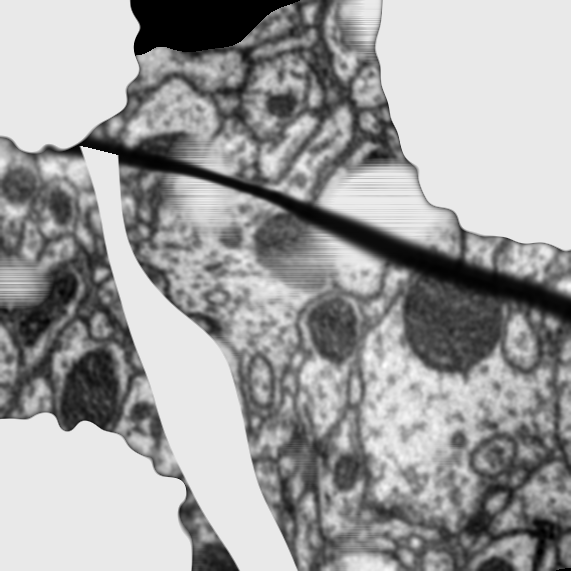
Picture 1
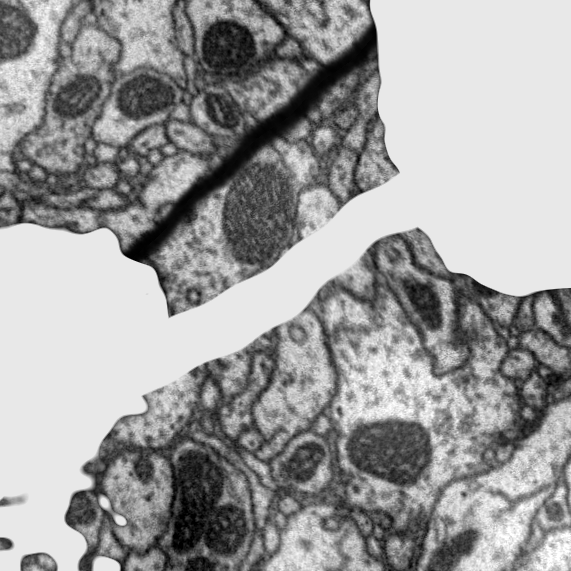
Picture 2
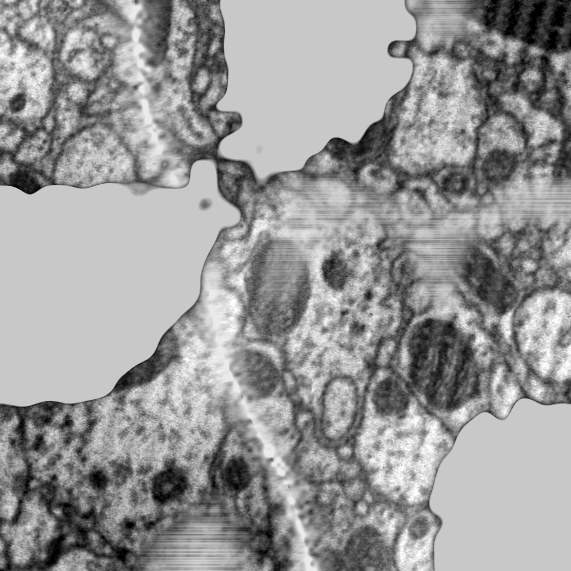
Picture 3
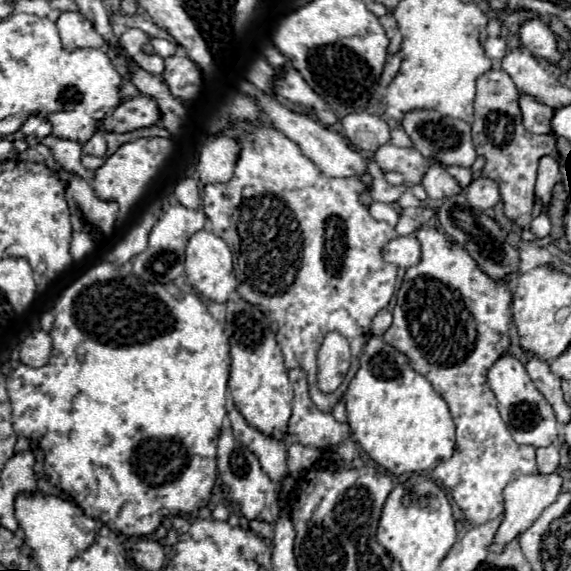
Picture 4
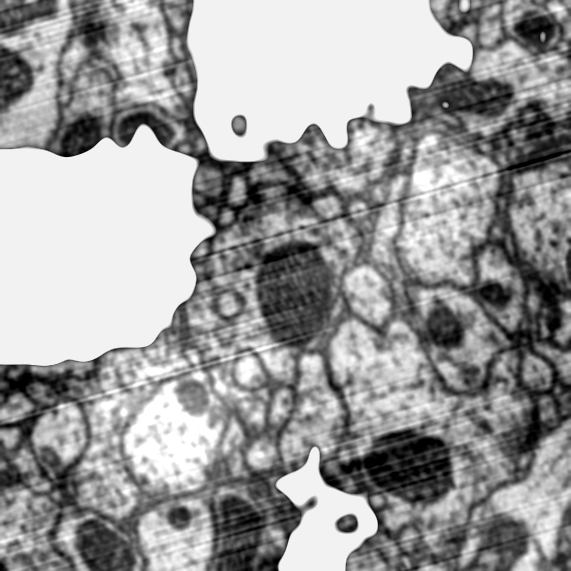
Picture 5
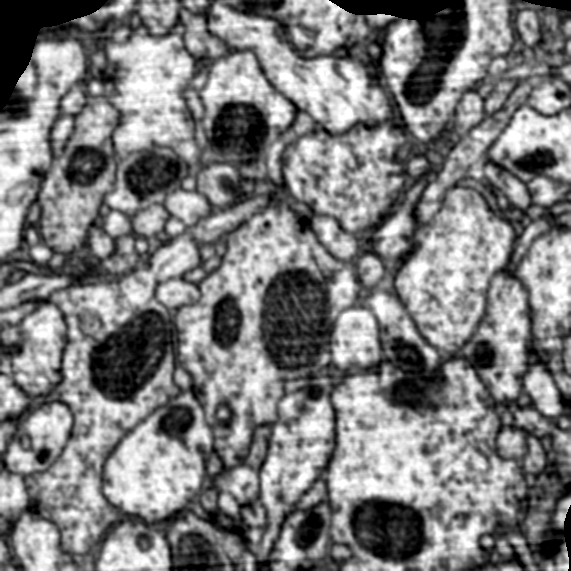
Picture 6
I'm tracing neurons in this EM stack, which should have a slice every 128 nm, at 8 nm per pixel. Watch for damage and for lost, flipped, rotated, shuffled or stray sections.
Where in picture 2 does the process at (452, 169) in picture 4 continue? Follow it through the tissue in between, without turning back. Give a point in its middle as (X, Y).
(105, 153)

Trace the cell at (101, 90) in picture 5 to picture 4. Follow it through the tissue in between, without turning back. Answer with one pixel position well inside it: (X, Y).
(510, 152)

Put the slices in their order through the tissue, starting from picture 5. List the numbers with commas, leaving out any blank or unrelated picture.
5, 2, 6, 4, 3, 1

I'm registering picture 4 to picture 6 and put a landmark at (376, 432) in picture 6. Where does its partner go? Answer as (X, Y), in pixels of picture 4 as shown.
(176, 363)

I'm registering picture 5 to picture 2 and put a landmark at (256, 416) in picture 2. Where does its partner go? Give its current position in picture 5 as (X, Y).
(275, 446)

